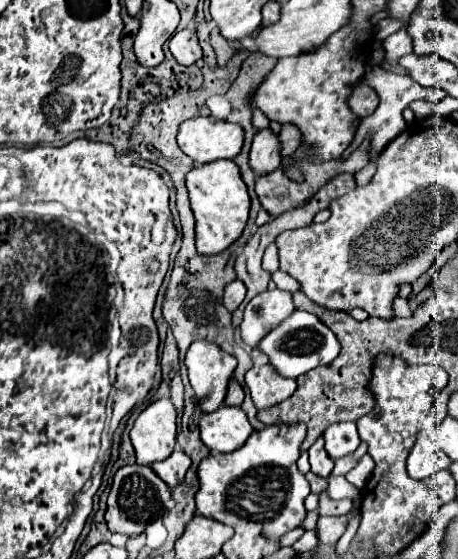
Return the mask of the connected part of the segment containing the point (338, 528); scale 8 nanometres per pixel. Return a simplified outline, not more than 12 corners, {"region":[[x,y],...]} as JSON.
{"region":[[319,517],[317,537],[321,543],[337,543],[349,523],[337,517]]}

